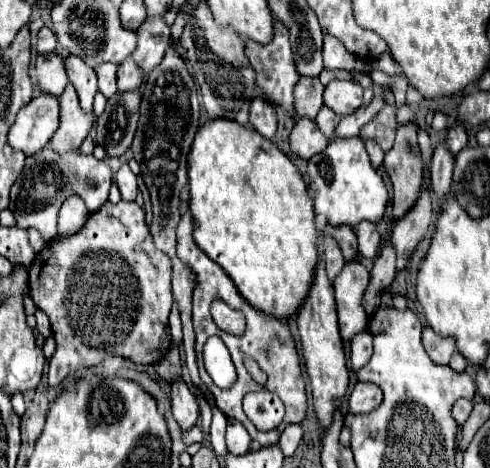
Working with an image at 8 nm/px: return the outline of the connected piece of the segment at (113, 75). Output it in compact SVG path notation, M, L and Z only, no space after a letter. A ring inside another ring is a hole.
M101 63L95 67L99 77L99 91L105 97L113 97L117 93L117 65L115 63Z

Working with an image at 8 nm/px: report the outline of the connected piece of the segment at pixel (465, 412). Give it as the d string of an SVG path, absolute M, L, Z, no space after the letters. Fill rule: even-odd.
M459 399L455 405L453 405L453 417L457 419L459 425L463 425L469 417L469 413L472 412L474 404L467 399Z

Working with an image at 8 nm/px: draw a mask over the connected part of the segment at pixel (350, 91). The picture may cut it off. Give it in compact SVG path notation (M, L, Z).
M331 81L323 91L323 103L341 117L351 115L363 103L363 87L353 81Z

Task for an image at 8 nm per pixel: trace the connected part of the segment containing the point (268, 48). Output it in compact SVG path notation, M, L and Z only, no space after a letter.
M275 21L275 35L273 35L273 41L269 45L259 45L259 43L247 41L245 55L257 73L257 87L273 101L273 105L277 109L283 109L291 117L295 117L293 115L293 87L299 81L299 73L297 73L295 63L293 63L291 45L289 45L289 31L285 29L285 25Z

